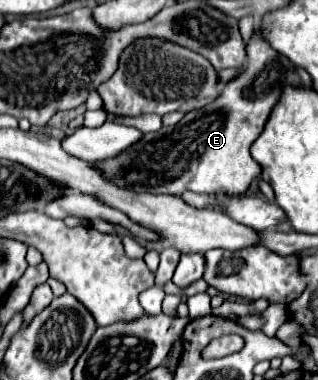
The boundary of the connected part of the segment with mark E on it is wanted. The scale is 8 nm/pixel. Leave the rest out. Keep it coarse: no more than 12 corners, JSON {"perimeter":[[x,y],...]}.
{"perimeter":[[263,32],[215,102],[101,166],[137,192],[243,194],[297,66]]}

